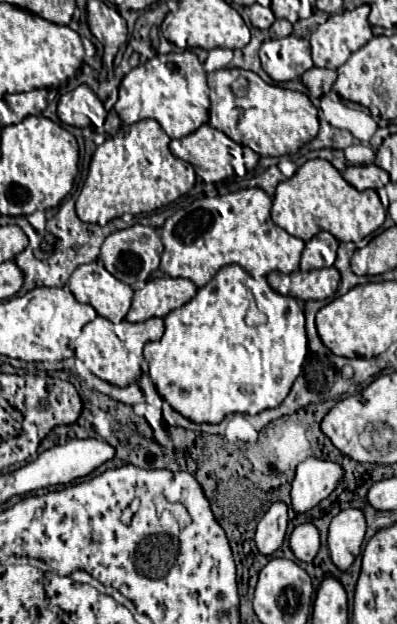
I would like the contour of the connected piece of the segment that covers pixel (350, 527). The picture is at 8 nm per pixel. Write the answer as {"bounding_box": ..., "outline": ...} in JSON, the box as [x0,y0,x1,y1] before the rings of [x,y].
{"bounding_box":[329,508,365,570],"outline":[[[347,508],[339,512],[329,526],[329,554],[339,570],[349,570],[361,552],[365,538],[365,518],[361,510]]]}

